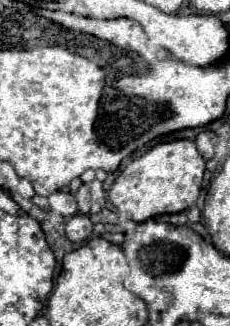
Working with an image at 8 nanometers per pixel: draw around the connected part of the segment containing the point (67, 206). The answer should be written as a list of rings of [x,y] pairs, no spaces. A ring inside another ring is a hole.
[[[58,190],[58,192],[50,194],[48,196],[48,204],[60,216],[72,216],[72,214],[78,212],[76,198],[70,192],[64,192],[64,190]]]

